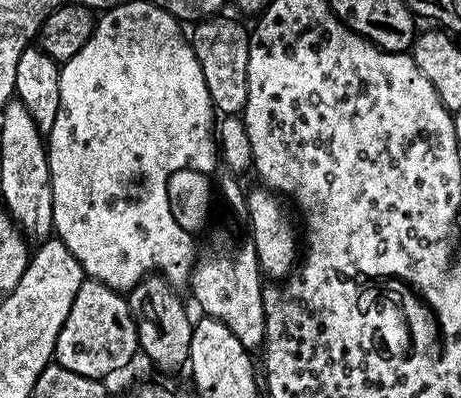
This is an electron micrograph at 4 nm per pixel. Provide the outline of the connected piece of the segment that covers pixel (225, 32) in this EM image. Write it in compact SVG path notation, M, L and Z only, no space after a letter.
M216 16L204 18L194 23L190 31L191 47L197 56L197 64L201 64L201 72L205 76L205 85L209 88L211 102L220 115L242 115L245 100L249 96L249 44L251 35L248 27L234 22L231 18Z

